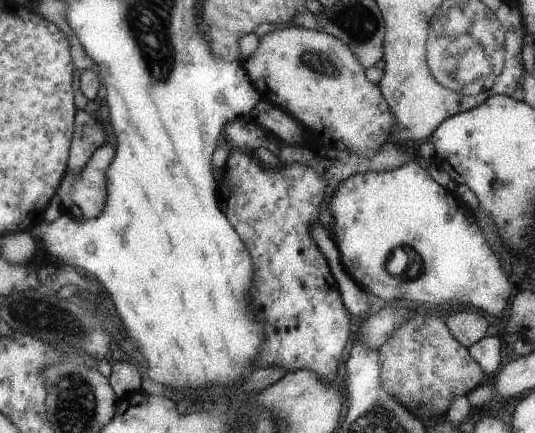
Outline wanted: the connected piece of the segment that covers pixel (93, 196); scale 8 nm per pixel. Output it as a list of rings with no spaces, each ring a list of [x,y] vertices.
[[[105,144],[89,158],[81,173],[67,171],[55,196],[68,219],[91,219],[103,209],[107,198],[105,170],[111,164],[111,156],[113,148]]]

